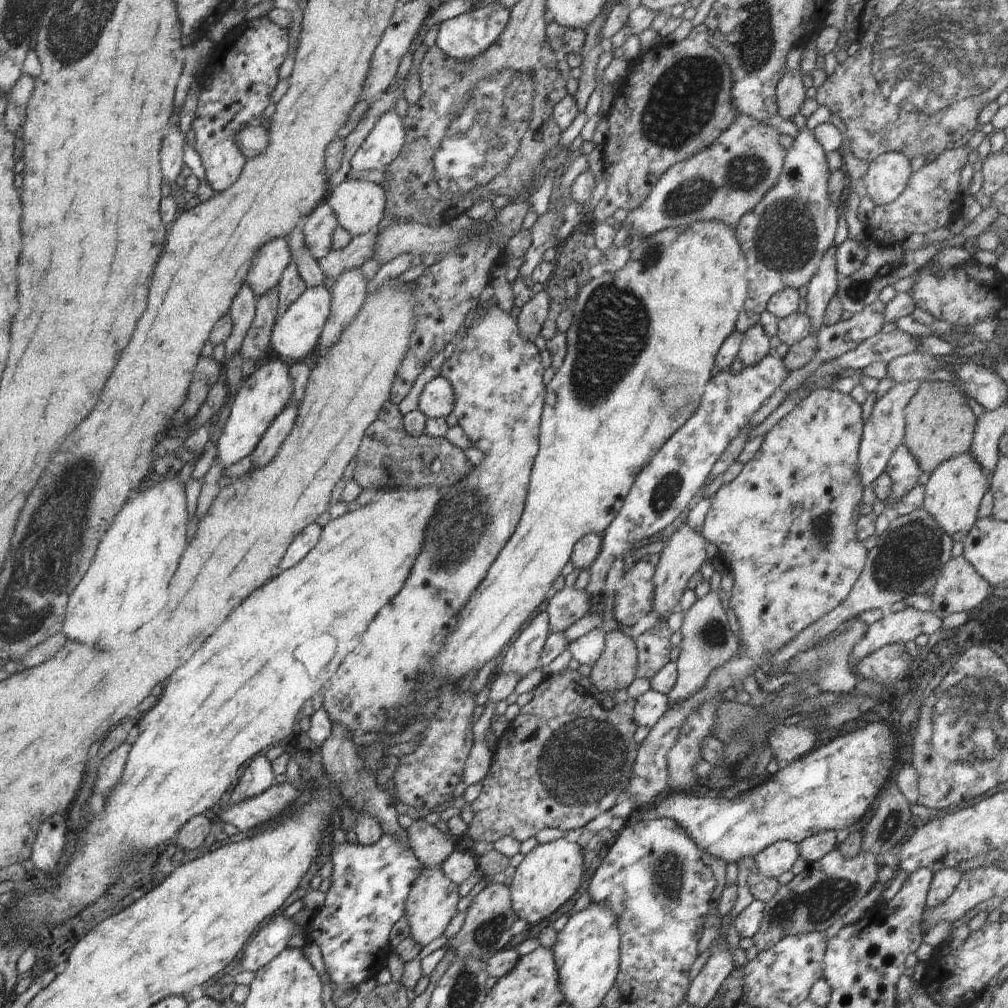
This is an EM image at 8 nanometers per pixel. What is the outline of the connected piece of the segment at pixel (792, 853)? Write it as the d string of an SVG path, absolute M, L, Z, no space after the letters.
M778 841L760 851L752 863L758 874L778 878L794 866L800 858L798 844L790 841Z

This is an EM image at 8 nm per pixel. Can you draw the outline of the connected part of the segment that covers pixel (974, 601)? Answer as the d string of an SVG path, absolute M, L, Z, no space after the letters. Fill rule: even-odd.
M953 556L941 570L930 596L932 611L940 618L980 606L993 591L963 556Z

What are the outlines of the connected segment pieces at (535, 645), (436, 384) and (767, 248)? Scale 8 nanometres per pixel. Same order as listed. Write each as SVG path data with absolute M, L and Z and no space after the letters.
M541 612L522 628L517 639L508 646L497 673L518 673L521 680L531 670L540 668L538 657L549 635L548 619L548 613Z
M438 375L428 382L419 398L422 414L432 418L445 418L453 412L455 392L447 378Z
M803 126L800 133L794 138L793 145L787 150L783 167L776 184L768 190L754 209L739 218L732 226L742 249L747 272L750 279L747 282L747 297L743 309L738 315L735 331L744 334L749 328L758 324L760 315L767 310L770 297L790 287L798 290L807 286L810 279L816 274L820 261L827 250L833 246L838 222L837 206L829 199L829 169L826 152L815 139L813 130Z

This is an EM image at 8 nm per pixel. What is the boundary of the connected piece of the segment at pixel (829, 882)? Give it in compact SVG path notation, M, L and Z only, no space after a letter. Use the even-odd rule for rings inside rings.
M836 848L815 863L807 863L806 868L765 903L763 922L759 931L752 937L758 950L769 949L784 937L808 934L814 931L825 932L844 918L863 896L875 886L881 870L874 855L862 852L854 858L844 858Z

